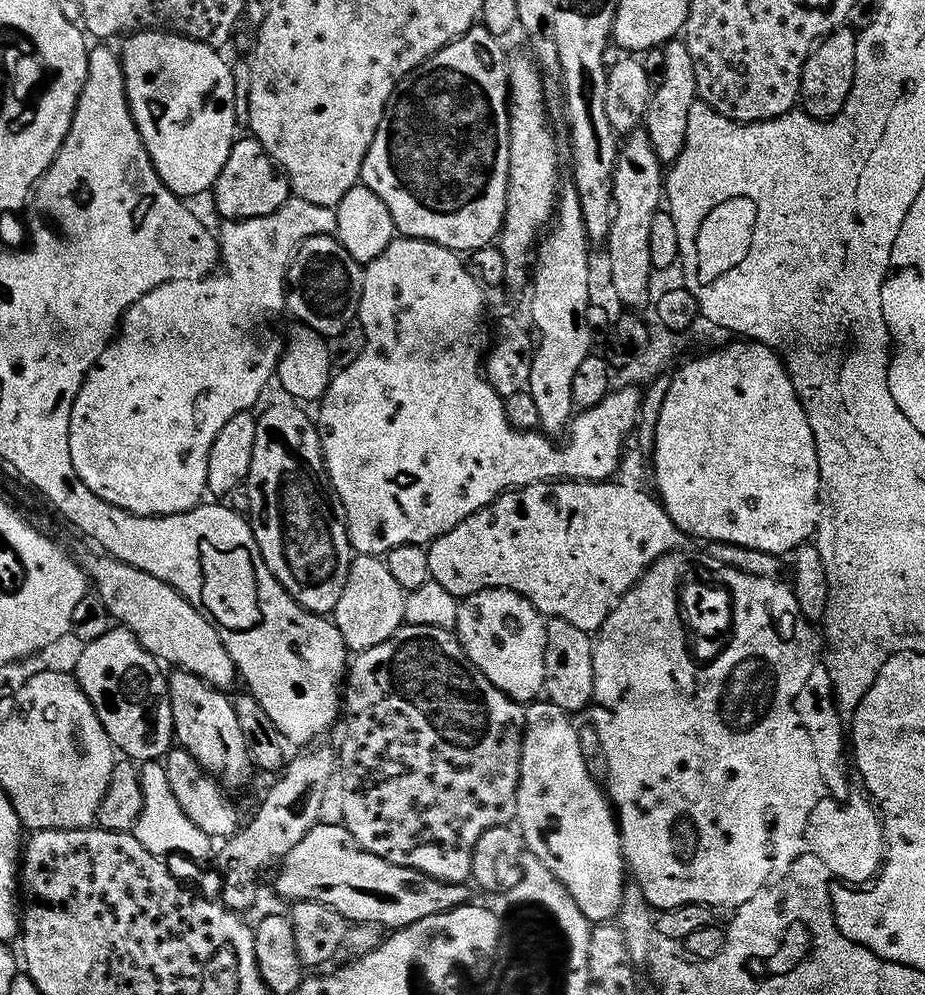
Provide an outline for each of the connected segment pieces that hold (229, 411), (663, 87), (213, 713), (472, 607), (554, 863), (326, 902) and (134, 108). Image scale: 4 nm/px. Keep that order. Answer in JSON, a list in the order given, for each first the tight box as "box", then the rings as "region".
[{"box":[70,198,336,516],"region":[[[292,198],[286,206],[282,206],[274,214],[262,218],[237,220],[234,228],[236,228],[236,268],[230,269],[229,272],[221,271],[202,280],[179,280],[173,284],[163,284],[143,296],[133,308],[124,313],[118,335],[102,354],[96,369],[86,378],[74,402],[74,410],[70,418],[70,450],[74,458],[74,470],[80,475],[80,480],[86,482],[86,486],[90,486],[94,494],[98,494],[98,498],[136,516],[177,516],[190,511],[191,508],[200,507],[208,492],[208,459],[210,446],[214,446],[214,438],[222,434],[222,426],[226,426],[226,422],[230,422],[234,414],[252,412],[255,404],[260,400],[260,395],[267,390],[268,383],[271,380],[273,383],[277,375],[280,357],[284,354],[284,344],[272,329],[272,319],[280,311],[283,313],[286,308],[288,265],[292,263],[292,257],[296,255],[297,248],[304,241],[315,236],[331,236],[335,233],[336,210],[326,206],[314,206],[314,202]]]},{"box":[643,38,698,166],"region":[[[677,38],[663,47],[665,54],[665,70],[654,88],[654,95],[648,104],[648,115],[643,127],[649,136],[650,145],[664,166],[675,164],[686,146],[686,130],[690,122],[690,110],[698,103],[696,94],[696,75],[694,74],[694,58],[690,58],[690,50],[683,39]]]},{"box":[168,670,254,790],"region":[[[176,670],[171,673],[168,693],[174,714],[175,743],[183,751],[188,752],[196,760],[200,769],[217,781],[221,788],[231,790],[231,788],[246,787],[252,780],[254,765],[246,750],[246,738],[242,738],[242,730],[238,727],[235,703],[231,699],[227,700],[224,697],[227,695],[221,689],[211,688],[209,684],[202,682],[202,678],[183,670]]]},{"box":[454,588,547,702],"region":[[[488,588],[485,592],[467,597],[461,603],[454,632],[470,662],[474,662],[474,666],[478,666],[478,670],[482,670],[486,678],[490,678],[492,685],[506,693],[511,700],[532,702],[544,690],[547,629],[545,617],[541,616],[539,610],[525,596],[520,596],[508,588]]]},{"box":[516,702,626,926],"region":[[[550,702],[540,703],[533,703],[526,712],[524,753],[520,763],[520,789],[516,803],[518,828],[527,851],[537,856],[546,870],[550,870],[550,874],[554,874],[554,878],[566,886],[570,898],[574,898],[578,910],[586,914],[590,923],[593,926],[607,924],[616,920],[626,887],[626,861],[618,817],[605,789],[590,778],[586,770],[579,746],[578,728],[572,725],[573,717]]]},{"box":[275,823,469,930],"region":[[[317,823],[279,865],[275,873],[276,892],[282,899],[320,903],[352,924],[374,924],[385,930],[409,928],[414,922],[422,922],[422,918],[469,903],[465,885],[443,884],[423,872],[394,866],[389,860],[364,851],[343,823],[324,823]]]},{"box":[123,32,238,198],"region":[[[137,32],[129,35],[123,44],[128,105],[142,134],[142,142],[154,162],[154,170],[175,196],[189,198],[203,192],[211,193],[218,182],[218,174],[222,174],[222,166],[226,166],[226,158],[230,158],[232,145],[238,139],[233,65],[228,65],[217,49],[170,32]]]}]

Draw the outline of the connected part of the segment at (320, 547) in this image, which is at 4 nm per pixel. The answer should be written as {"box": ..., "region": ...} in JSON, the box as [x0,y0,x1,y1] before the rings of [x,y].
{"box":[246,402,354,617],"region":[[[287,402],[288,404],[272,404],[264,413],[258,416],[258,439],[254,441],[254,462],[250,466],[250,474],[246,481],[246,493],[248,492],[248,504],[252,507],[252,516],[250,515],[250,523],[252,532],[256,536],[256,541],[260,547],[262,558],[266,562],[266,566],[274,574],[274,578],[283,586],[286,591],[295,598],[295,600],[303,606],[307,612],[311,612],[313,616],[327,617],[329,614],[335,613],[338,606],[338,598],[342,598],[342,590],[346,590],[346,578],[352,569],[352,561],[354,553],[352,551],[352,543],[348,537],[348,519],[344,513],[342,502],[338,498],[335,486],[328,477],[328,468],[324,465],[324,451],[320,445],[320,429],[317,421],[312,420],[303,412],[301,405],[296,402]]]}

